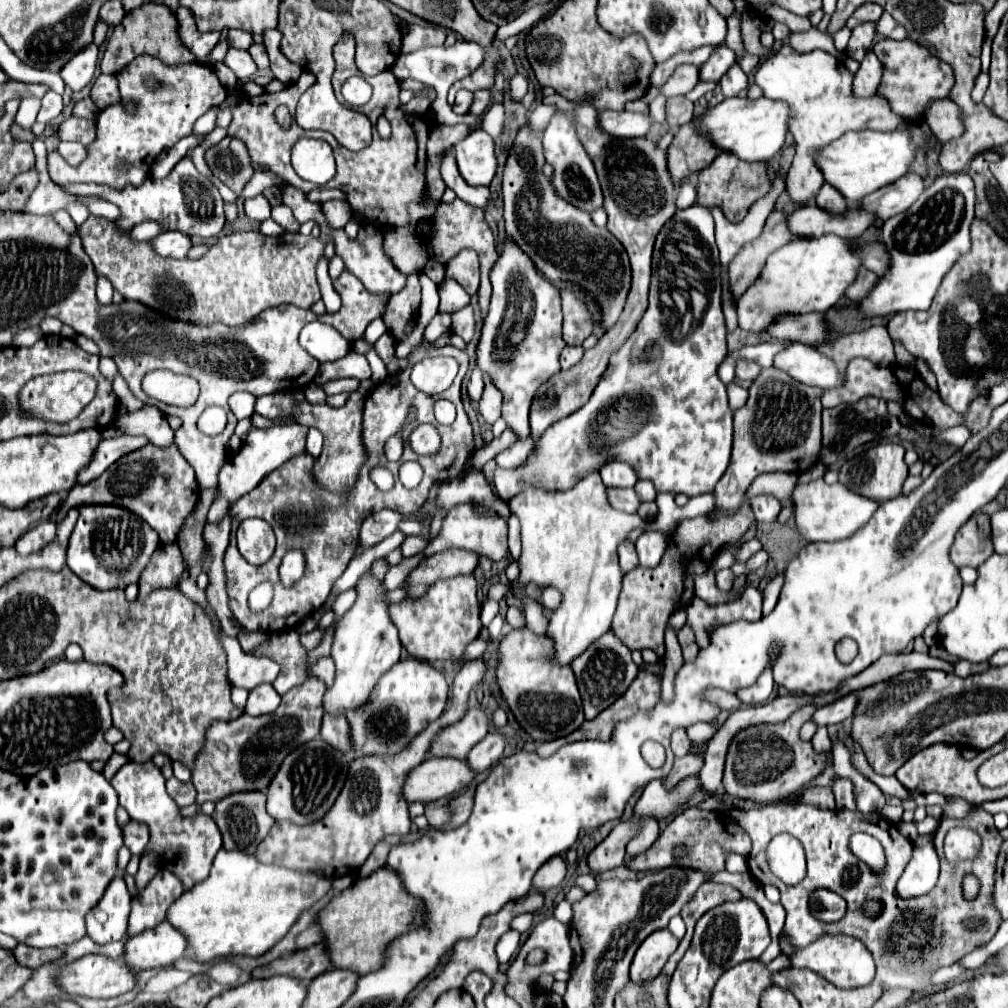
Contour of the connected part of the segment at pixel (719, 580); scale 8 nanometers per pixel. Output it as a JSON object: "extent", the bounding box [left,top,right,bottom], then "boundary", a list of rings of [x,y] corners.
{"extent":[716,568,736,590],"boundary":[[[724,568],[724,570],[716,572],[716,584],[718,584],[720,590],[730,590],[734,586],[734,580],[736,580],[736,576],[730,568]]]}

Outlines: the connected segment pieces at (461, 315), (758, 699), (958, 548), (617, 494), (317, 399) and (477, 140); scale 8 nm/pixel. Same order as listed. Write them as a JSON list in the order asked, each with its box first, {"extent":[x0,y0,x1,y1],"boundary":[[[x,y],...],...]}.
[{"extent":[452,304,476,344],"boundary":[[[468,304],[462,310],[452,314],[452,332],[458,334],[466,344],[472,340],[474,330],[476,330],[476,320],[474,320],[472,304]]]},{"extent":[738,668,774,706],"boundary":[[[766,668],[766,670],[762,672],[762,676],[758,678],[756,686],[738,692],[738,698],[740,698],[744,704],[752,704],[752,706],[756,706],[756,704],[764,704],[764,702],[768,702],[770,694],[772,694],[772,688],[774,688],[772,672]]]},{"extent":[950,512,994,568],"boundary":[[[984,512],[974,514],[956,534],[950,548],[950,560],[958,568],[972,566],[978,568],[986,558],[994,554],[990,516]]]},{"extent":[608,488,640,512],"boundary":[[[608,488],[608,500],[614,508],[624,512],[636,512],[640,506],[640,498],[634,488],[620,490],[620,488]]]},{"extent":[304,382,326,404],"boundary":[[[314,382],[305,387],[304,394],[310,404],[326,404],[326,394],[324,390]]]},{"extent":[454,130,498,186],"boundary":[[[472,130],[462,142],[454,146],[454,156],[462,178],[472,186],[490,186],[498,160],[494,142],[484,130]]]}]

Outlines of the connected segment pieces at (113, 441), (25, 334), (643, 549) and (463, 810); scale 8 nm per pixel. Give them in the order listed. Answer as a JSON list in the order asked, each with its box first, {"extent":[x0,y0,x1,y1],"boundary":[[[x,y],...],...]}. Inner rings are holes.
[{"extent":[78,436,150,484],"boundary":[[[114,436],[100,442],[100,446],[94,452],[92,462],[80,472],[78,482],[86,484],[94,478],[98,478],[112,462],[122,458],[124,454],[130,454],[142,446],[146,446],[150,440],[146,436]]]},{"extent":[14,326,44,348],"boundary":[[[32,326],[32,328],[26,328],[26,330],[18,332],[18,336],[14,338],[14,346],[26,346],[28,348],[28,346],[36,344],[40,338],[44,338],[40,326]]]},{"extent":[636,532,668,568],"boundary":[[[644,532],[638,540],[636,540],[636,550],[638,550],[638,558],[640,558],[640,566],[644,568],[652,568],[658,566],[664,548],[668,544],[668,536],[662,532]]]},{"extent":[440,786,474,830],"boundary":[[[470,786],[466,792],[462,792],[460,796],[452,798],[448,802],[448,808],[452,812],[452,818],[446,826],[442,826],[440,830],[454,830],[458,826],[462,826],[468,818],[470,818],[470,812],[472,812],[472,802],[474,802],[474,786]]]}]

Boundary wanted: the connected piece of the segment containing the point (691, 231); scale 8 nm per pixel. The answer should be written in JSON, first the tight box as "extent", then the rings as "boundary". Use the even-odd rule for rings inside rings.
{"extent":[494,204,734,501],"boundary":[[[692,204],[688,208],[682,208],[682,210],[676,210],[676,214],[664,224],[664,228],[660,230],[660,234],[656,236],[656,244],[654,244],[654,256],[652,256],[652,284],[650,284],[650,306],[644,314],[644,318],[640,320],[638,328],[634,330],[634,334],[628,338],[628,342],[610,356],[610,364],[608,364],[608,370],[602,374],[596,390],[592,392],[590,400],[580,408],[576,410],[574,414],[558,420],[556,424],[552,424],[544,436],[538,440],[536,444],[536,454],[528,460],[528,466],[522,466],[518,470],[502,470],[502,468],[496,468],[494,472],[494,484],[496,484],[496,490],[500,492],[500,498],[504,501],[510,501],[510,498],[514,494],[518,494],[524,486],[544,486],[548,490],[566,490],[570,486],[574,486],[580,478],[584,478],[588,472],[594,472],[594,470],[600,470],[600,466],[604,466],[608,460],[612,458],[618,458],[628,462],[640,480],[650,480],[654,482],[656,490],[658,492],[682,492],[686,496],[698,496],[698,494],[706,494],[706,492],[712,492],[714,486],[718,484],[718,480],[724,476],[728,464],[730,464],[730,452],[732,452],[732,436],[734,436],[734,426],[732,426],[732,410],[728,406],[728,396],[726,396],[726,384],[720,382],[716,370],[720,366],[720,362],[728,356],[728,348],[726,348],[726,324],[724,324],[724,314],[722,314],[722,304],[720,304],[720,288],[722,288],[722,282],[720,282],[720,260],[718,260],[718,248],[716,248],[716,242],[714,242],[714,220],[712,220],[712,214],[708,208],[700,206],[700,204]],[[672,262],[680,262],[680,264],[686,264],[686,262],[694,262],[698,266],[704,266],[704,272],[698,268],[698,282],[704,284],[704,290],[702,294],[706,296],[706,304],[704,304],[704,310],[700,314],[690,314],[690,312],[678,312],[678,304],[674,302],[674,308],[666,308],[660,300],[660,290],[662,290],[662,280],[666,274],[670,274],[670,268]]]}

